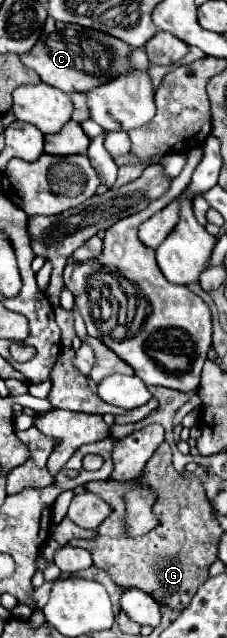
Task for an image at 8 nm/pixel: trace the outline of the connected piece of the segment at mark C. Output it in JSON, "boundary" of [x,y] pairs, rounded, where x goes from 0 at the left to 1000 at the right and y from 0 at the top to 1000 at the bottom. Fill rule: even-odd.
{"boundary":[[[203,28],[194,50],[176,63],[141,72],[141,82],[88,88],[88,94],[167,113],[194,132],[247,135],[256,141],[317,147],[317,144],[388,144],[432,132],[467,132],[476,125],[529,119],[546,110],[573,107],[555,88],[573,72],[537,63],[511,63],[458,50],[361,44],[335,38],[291,38]]]}

